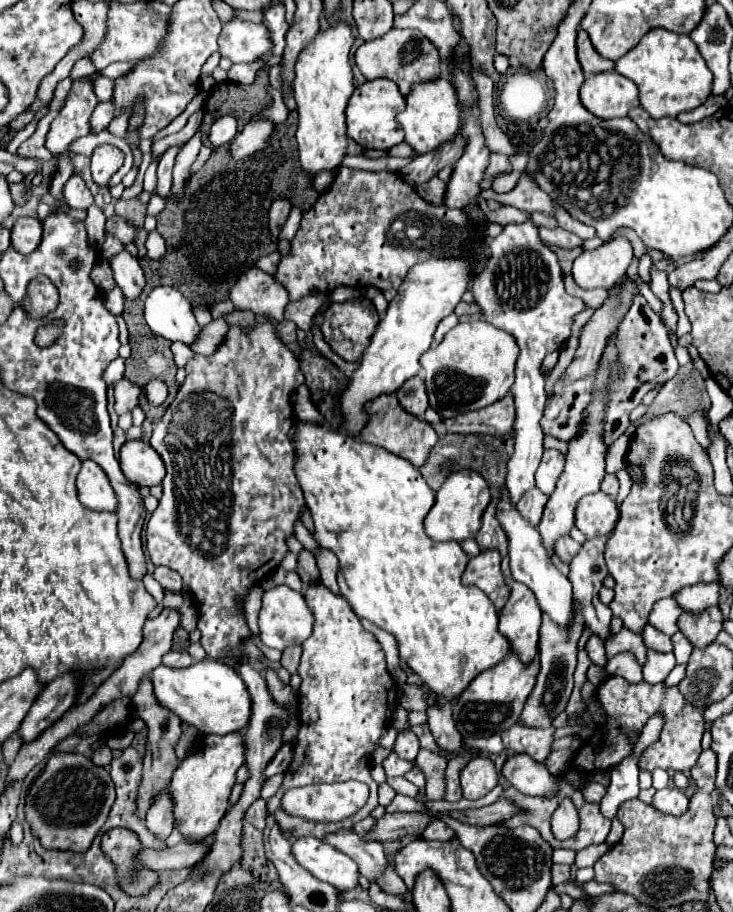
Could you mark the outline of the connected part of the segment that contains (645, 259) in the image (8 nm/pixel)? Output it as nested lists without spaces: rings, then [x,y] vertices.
[[[643,255],[643,257],[639,257],[639,265],[638,265],[638,273],[641,279],[645,283],[650,283],[651,275],[650,275],[650,267],[651,267],[651,257],[649,255]]]

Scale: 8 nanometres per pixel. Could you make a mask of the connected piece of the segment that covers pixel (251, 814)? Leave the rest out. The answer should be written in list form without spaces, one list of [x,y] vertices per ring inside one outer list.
[[[259,797],[245,813],[245,819],[249,823],[253,823],[257,829],[263,829],[265,827],[265,815],[267,815],[267,803]]]

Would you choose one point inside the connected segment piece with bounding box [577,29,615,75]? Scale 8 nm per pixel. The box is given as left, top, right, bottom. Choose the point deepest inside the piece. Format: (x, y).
(591, 61)

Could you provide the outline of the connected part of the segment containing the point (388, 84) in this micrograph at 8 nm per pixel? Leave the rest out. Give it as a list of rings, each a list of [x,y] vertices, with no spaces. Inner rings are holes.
[[[375,79],[359,85],[347,105],[347,135],[365,149],[385,151],[403,141],[403,129],[395,121],[395,115],[403,111],[405,97],[391,79]]]

